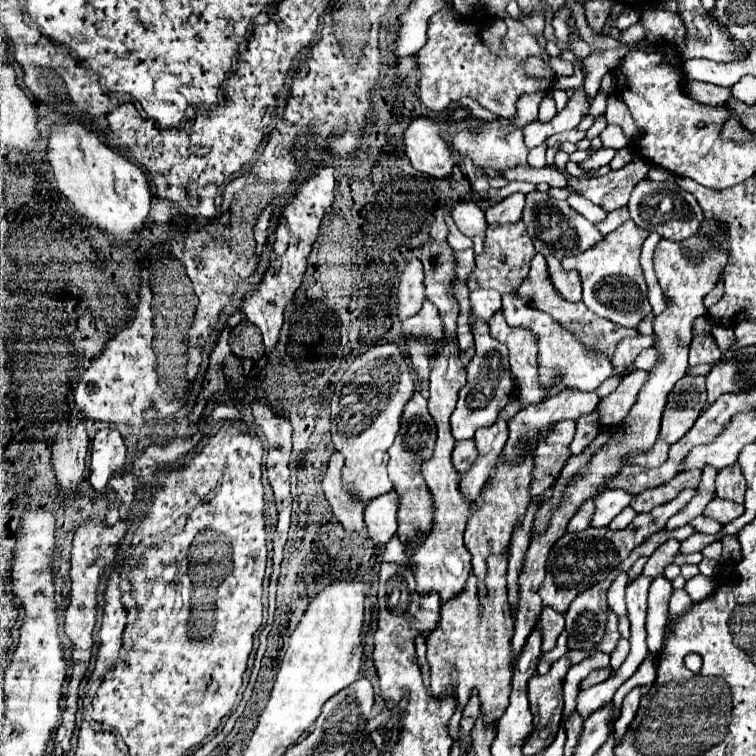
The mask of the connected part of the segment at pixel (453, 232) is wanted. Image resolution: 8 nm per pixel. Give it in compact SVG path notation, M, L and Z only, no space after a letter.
M446 217L446 223L450 225L450 235L448 235L448 243L450 243L450 247L452 247L452 249L460 251L473 247L472 240L462 235L462 233L458 231L458 227L454 227L454 223L452 223L452 219L450 219L450 217Z

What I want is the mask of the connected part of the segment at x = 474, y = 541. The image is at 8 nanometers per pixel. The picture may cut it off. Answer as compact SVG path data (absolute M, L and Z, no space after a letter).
M528 457L522 465L496 465L486 489L482 491L480 501L476 501L476 513L468 519L464 541L466 549L472 555L472 571L478 577L478 595L486 593L486 557L502 555L510 543L510 537L516 525L524 519L524 513L532 501L530 495L530 481L532 481L532 457Z

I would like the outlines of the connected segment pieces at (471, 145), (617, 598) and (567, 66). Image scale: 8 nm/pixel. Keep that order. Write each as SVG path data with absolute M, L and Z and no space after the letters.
M488 123L482 129L464 129L454 137L454 147L466 155L470 155L470 159L474 161L474 165L482 167L482 169L512 169L518 165L526 165L528 159L528 147L524 143L522 131L516 125L502 125L502 123Z
M622 573L620 577L616 577L616 581L612 583L610 591L607 592L608 605L618 617L626 615L626 605L624 605L624 589L626 589L626 585L628 585L628 575Z
M549 57L549 64L556 76L571 76L574 68L571 62L564 61L560 57Z

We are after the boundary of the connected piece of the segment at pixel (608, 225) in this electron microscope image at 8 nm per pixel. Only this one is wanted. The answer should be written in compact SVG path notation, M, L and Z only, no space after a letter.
M620 207L620 209L610 211L602 223L596 223L596 227L598 227L598 231L600 231L602 235L606 235L606 233L614 231L618 225L622 225L622 221L626 221L628 217L630 217L630 215L628 215L628 209Z

